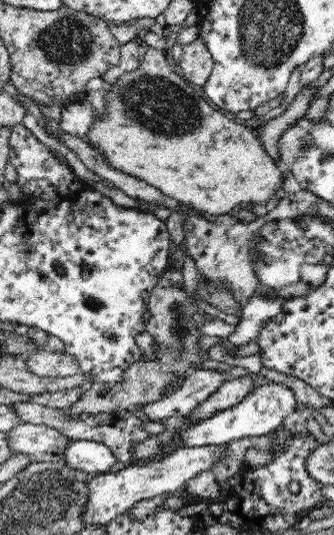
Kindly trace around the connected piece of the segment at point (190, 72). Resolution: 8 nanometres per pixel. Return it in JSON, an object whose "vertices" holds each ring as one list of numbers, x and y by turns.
{"vertices":[[202,38,182,46,183,53,180,59,180,68,184,72,184,77,193,85,203,87,208,81,215,62,210,50,206,47,206,42]]}

